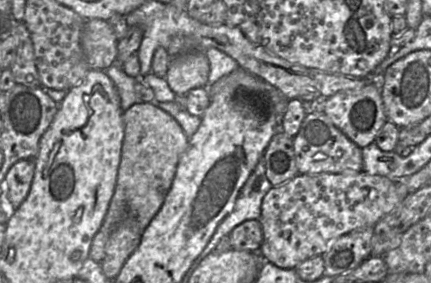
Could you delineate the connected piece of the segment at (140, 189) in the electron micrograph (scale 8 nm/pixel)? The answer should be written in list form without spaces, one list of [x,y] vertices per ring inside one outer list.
[[[136,103],[123,114],[124,140],[116,188],[102,226],[93,237],[89,257],[101,263],[111,233],[128,216],[133,216],[144,231],[157,212],[172,185],[182,154],[189,146],[189,139],[179,123],[153,103]]]

